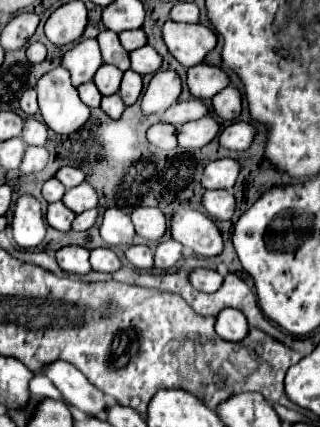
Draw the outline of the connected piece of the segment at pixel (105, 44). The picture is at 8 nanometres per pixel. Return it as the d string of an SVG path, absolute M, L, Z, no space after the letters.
M104 29L98 33L96 37L98 45L100 45L100 53L102 53L102 59L104 63L110 63L110 65L116 65L118 69L126 71L130 67L130 59L128 59L128 51L120 45L118 41L118 35L110 29Z

